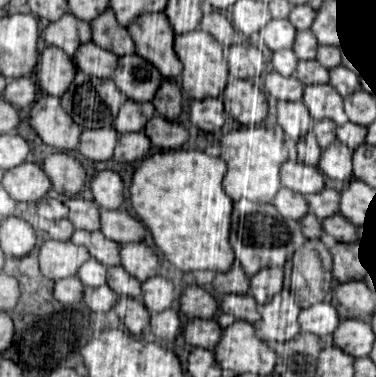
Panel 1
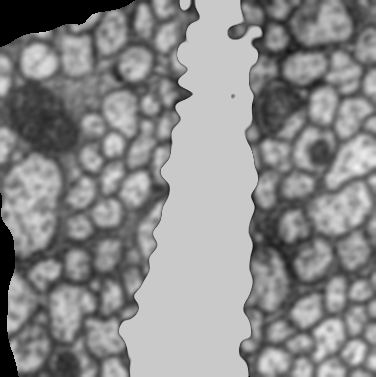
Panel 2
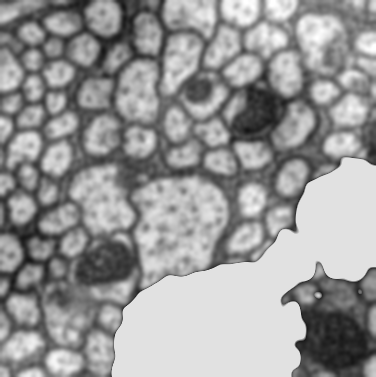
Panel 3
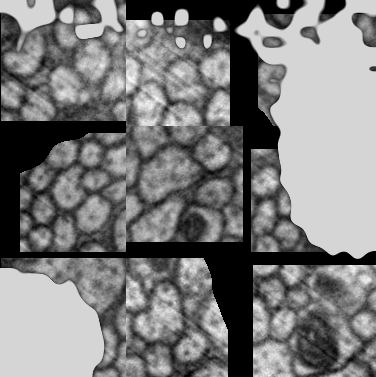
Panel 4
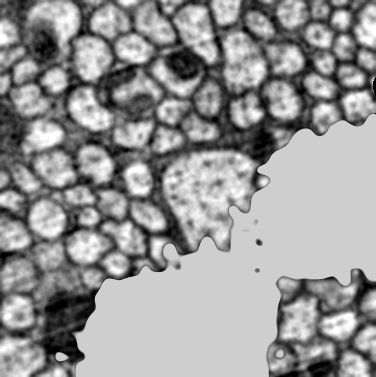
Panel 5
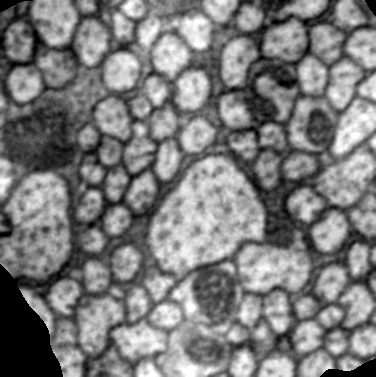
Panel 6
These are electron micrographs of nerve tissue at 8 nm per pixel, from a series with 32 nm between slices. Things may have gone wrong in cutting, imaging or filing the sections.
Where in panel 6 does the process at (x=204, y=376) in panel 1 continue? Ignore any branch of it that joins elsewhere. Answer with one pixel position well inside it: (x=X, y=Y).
(x=62, y=296)

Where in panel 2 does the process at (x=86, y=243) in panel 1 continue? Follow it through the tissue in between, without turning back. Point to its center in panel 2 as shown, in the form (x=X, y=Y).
(x=138, y=155)

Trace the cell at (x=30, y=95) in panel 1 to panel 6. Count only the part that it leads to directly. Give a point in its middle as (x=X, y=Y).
(x=249, y=18)

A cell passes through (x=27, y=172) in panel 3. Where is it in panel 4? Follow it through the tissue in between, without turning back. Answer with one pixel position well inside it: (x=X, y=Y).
(x=94, y=179)

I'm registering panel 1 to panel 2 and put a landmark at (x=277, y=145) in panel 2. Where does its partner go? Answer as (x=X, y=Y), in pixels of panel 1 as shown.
(x=124, y=113)

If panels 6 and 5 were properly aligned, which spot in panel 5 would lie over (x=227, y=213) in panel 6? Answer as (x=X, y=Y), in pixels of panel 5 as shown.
(x=221, y=184)

